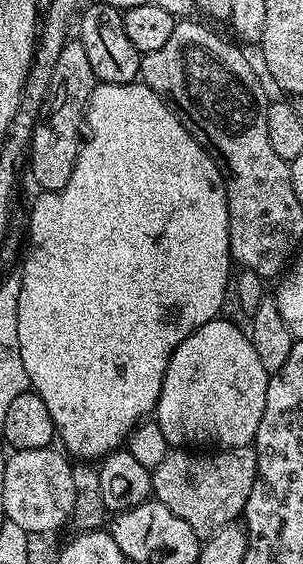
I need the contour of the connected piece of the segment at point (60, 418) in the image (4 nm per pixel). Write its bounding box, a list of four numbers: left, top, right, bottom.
[19,82,231,462]

